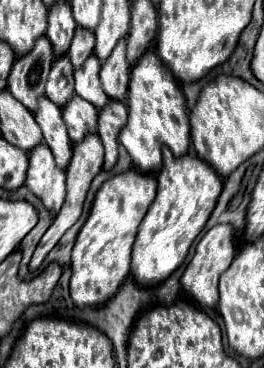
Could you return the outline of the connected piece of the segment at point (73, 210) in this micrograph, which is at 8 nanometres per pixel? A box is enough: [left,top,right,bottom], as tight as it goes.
[29,134,103,272]

